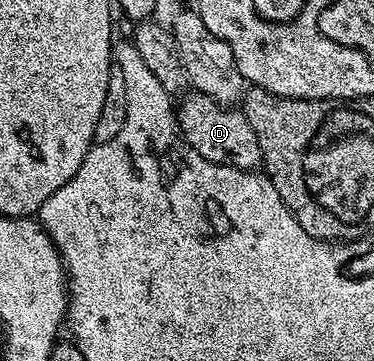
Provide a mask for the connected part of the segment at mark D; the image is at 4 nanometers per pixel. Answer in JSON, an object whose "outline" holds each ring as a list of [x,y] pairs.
{"outline":[[[195,90],[188,93],[190,94],[181,102],[180,109],[177,107],[174,112],[184,143],[202,154],[202,158],[215,164],[249,170],[259,169],[262,164],[262,150],[258,146],[258,134],[254,134],[250,122],[246,122],[243,111],[222,105],[214,98],[203,96]]]}

